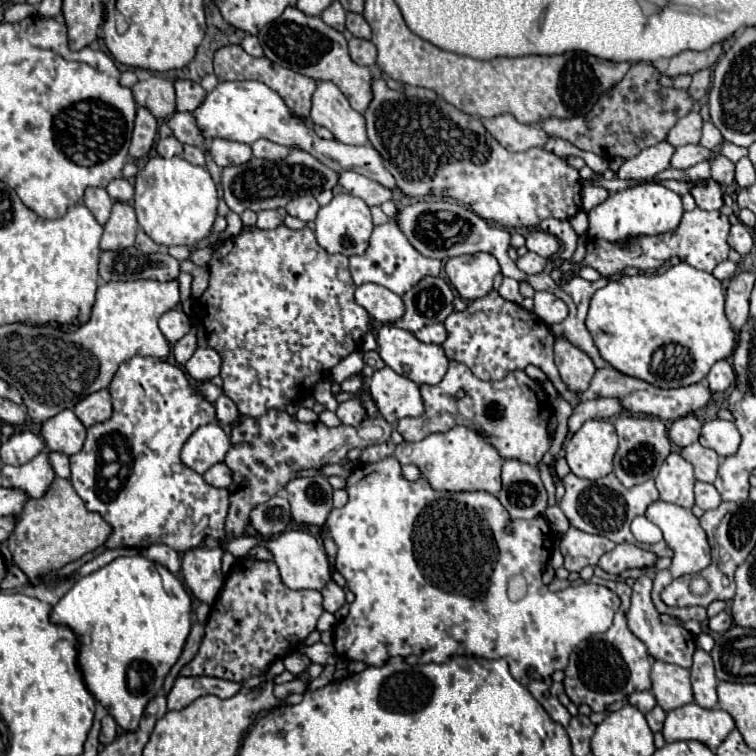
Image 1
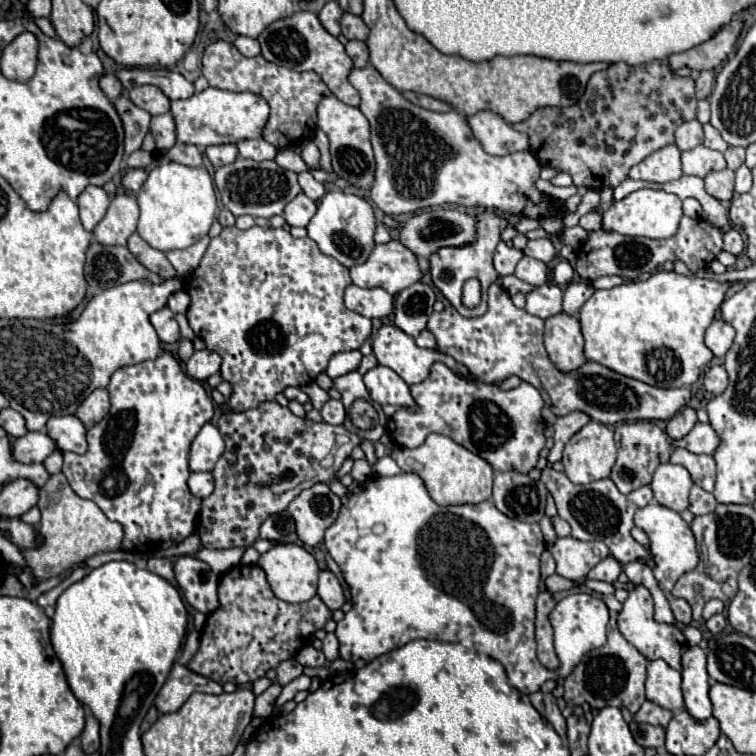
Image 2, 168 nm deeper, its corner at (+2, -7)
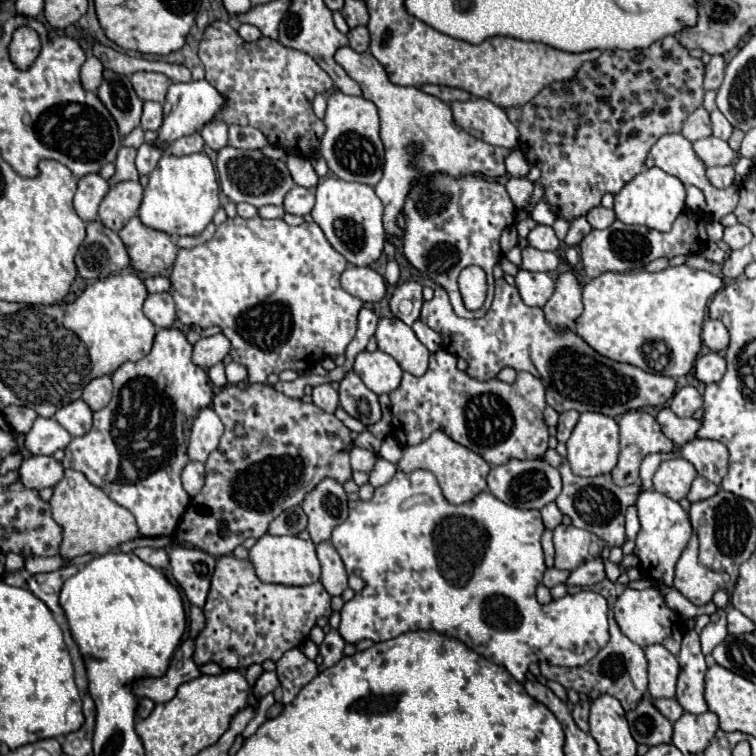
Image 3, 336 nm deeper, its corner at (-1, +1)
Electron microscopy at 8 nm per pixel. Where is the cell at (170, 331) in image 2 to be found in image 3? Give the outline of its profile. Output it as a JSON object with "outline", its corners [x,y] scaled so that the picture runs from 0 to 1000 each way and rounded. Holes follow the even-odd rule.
{"outline":[[[198,388],[190,398],[190,417],[206,430],[206,433],[228,433],[233,419],[230,396],[225,388]]]}

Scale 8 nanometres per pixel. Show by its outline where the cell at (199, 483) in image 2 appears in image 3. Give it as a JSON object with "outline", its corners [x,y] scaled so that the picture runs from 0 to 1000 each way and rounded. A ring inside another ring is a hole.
{"outline":[[[251,610],[241,623],[241,642],[251,657],[262,655],[270,644],[270,615]]]}

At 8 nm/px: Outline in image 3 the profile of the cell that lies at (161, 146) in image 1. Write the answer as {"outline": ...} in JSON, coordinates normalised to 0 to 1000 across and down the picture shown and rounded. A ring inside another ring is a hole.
{"outline":[[[159,194],[156,205],[153,205],[153,229],[146,234],[146,245],[151,242],[159,242],[159,239],[180,239],[180,231],[177,231],[177,208],[180,208],[180,197],[175,194]]]}

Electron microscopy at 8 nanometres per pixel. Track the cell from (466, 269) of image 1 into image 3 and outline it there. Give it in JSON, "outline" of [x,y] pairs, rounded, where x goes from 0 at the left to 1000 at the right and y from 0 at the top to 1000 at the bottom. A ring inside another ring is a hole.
{"outline":[[[577,229],[577,231],[569,231],[563,242],[548,242],[545,245],[545,253],[540,255],[540,263],[534,266],[532,282],[534,282],[534,292],[537,292],[537,300],[534,300],[534,340],[540,343],[540,348],[545,353],[550,353],[553,358],[563,361],[574,374],[585,377],[593,385],[598,409],[606,419],[619,419],[619,422],[640,419],[640,414],[646,411],[646,406],[651,401],[651,390],[653,390],[651,356],[664,337],[659,319],[661,319],[664,306],[683,292],[683,274],[675,266],[667,245],[659,242],[659,239],[640,237],[638,231],[595,234],[595,231],[587,231],[587,229]],[[622,351],[638,353],[646,364],[646,393],[632,411],[619,411],[614,406],[608,385],[606,385],[606,364],[614,353],[622,353]]]}

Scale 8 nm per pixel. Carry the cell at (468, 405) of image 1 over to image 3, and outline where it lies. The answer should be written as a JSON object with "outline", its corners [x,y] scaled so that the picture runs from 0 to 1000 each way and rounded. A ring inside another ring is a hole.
{"outline":[[[579,462],[569,470],[566,491],[558,499],[532,496],[529,512],[516,517],[516,530],[519,573],[532,591],[553,589],[582,567],[648,615],[664,615],[675,607],[712,607],[725,594],[720,512],[714,501],[696,491],[685,491],[680,507],[661,501],[632,504],[603,488],[598,467]]]}

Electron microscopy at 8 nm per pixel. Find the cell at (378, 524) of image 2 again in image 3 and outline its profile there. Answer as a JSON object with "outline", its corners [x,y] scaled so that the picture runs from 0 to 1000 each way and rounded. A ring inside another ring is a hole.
{"outline":[[[550,620],[545,626],[526,623],[519,631],[516,639],[511,639],[511,642],[505,642],[505,644],[500,644],[495,649],[495,657],[489,663],[463,665],[460,687],[439,702],[439,721],[450,731],[455,747],[458,747],[458,755],[463,761],[474,761],[481,769],[481,779],[476,784],[471,784],[460,798],[455,798],[455,803],[450,808],[452,821],[450,821],[447,835],[450,835],[450,840],[455,843],[458,851],[474,851],[479,845],[492,845],[492,848],[500,851],[500,848],[521,845],[524,840],[532,840],[537,835],[553,835],[553,832],[579,835],[585,840],[608,845],[611,851],[616,851],[622,858],[626,858],[643,872],[646,866],[646,870],[649,870],[647,873],[656,877],[656,880],[661,880],[661,882],[667,882],[688,903],[696,898],[696,888],[698,888],[701,877],[709,877],[709,874],[717,874],[717,872],[730,877],[730,880],[767,882],[767,880],[778,877],[804,851],[804,819],[802,819],[804,803],[802,803],[802,792],[794,784],[786,784],[786,782],[767,782],[762,787],[749,787],[749,790],[743,790],[738,795],[730,795],[725,800],[714,800],[709,795],[709,774],[714,771],[714,766],[720,761],[720,753],[722,753],[720,731],[717,731],[717,721],[714,721],[717,705],[720,705],[720,692],[717,692],[714,676],[709,676],[709,673],[685,673],[685,671],[669,668],[661,660],[656,660],[648,649],[638,649],[635,655],[630,655],[619,665],[598,668],[585,655],[582,642],[579,642],[577,631],[569,623],[563,623],[563,620]]]}

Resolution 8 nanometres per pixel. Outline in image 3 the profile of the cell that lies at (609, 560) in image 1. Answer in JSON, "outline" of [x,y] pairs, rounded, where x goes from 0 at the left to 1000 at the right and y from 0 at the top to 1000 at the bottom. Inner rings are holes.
{"outline":[[[783,739],[778,745],[770,745],[762,755],[754,758],[754,763],[749,766],[749,774],[757,776],[757,774],[786,774],[786,771],[794,771],[796,766],[802,763],[799,758],[799,747],[796,747],[796,739]]]}

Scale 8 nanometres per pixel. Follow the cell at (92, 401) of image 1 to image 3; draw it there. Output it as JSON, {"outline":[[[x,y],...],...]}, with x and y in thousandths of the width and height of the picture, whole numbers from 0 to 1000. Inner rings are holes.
{"outline":[[[135,496],[135,499],[122,501],[111,512],[108,528],[116,533],[116,538],[122,544],[138,541],[146,533],[146,528],[148,528],[148,504],[146,504],[146,496]]]}

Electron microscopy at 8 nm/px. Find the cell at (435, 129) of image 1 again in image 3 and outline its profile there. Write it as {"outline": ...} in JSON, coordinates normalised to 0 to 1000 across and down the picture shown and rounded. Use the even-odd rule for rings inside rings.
{"outline":[[[450,62],[442,78],[468,107],[476,110],[481,123],[479,128],[489,131],[503,147],[503,181],[511,194],[511,216],[508,234],[495,247],[495,253],[508,269],[511,311],[532,313],[534,306],[526,300],[526,284],[548,239],[561,242],[574,226],[587,226],[598,234],[624,229],[640,231],[646,237],[656,237],[669,229],[667,208],[672,197],[651,194],[619,179],[611,168],[601,163],[595,142],[579,128],[566,126],[553,115],[532,115],[519,110],[508,86],[489,67],[471,70],[463,62]]]}

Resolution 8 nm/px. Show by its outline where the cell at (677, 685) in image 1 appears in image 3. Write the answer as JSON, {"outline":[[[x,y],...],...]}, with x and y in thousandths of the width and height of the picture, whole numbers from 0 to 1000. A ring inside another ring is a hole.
{"outline":[[[857,853],[852,858],[857,872],[857,914],[865,925],[892,922],[894,898],[899,890],[897,872],[876,853]]]}

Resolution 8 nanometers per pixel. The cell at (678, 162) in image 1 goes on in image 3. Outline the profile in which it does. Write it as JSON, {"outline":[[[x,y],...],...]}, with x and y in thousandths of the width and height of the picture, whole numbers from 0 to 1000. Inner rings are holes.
{"outline":[[[939,179],[934,184],[918,187],[918,200],[931,213],[934,221],[942,221],[942,218],[966,218],[966,213],[971,208],[971,200],[966,197],[963,187],[950,184],[944,179]]]}

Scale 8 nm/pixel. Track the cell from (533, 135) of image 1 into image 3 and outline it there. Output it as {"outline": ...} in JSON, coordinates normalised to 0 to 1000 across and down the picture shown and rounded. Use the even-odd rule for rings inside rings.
{"outline":[[[627,128],[622,134],[593,136],[601,160],[624,181],[669,197],[685,194],[685,171],[669,155],[669,147],[646,131]]]}

